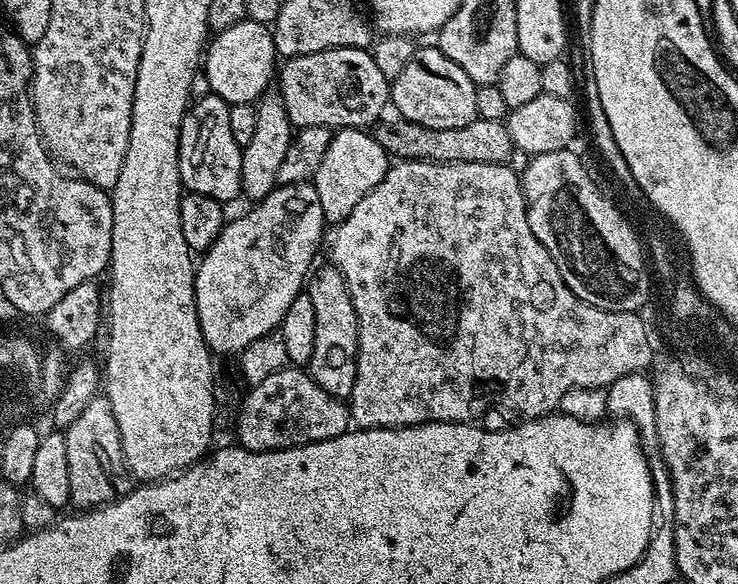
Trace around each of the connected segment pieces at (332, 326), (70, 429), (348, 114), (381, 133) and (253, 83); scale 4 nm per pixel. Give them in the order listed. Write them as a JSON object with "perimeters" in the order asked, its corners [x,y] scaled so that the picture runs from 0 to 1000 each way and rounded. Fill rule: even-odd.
{"perimeters":[[[[449,455],[438,457],[430,457],[415,481],[415,503],[425,524],[425,606],[417,615],[415,635],[442,675],[470,682],[477,675],[482,646],[485,545],[461,464]]],[[[131,675],[117,702],[106,709],[99,726],[91,728],[89,798],[95,798],[95,858],[104,872],[118,873],[146,863],[164,848],[165,836],[157,830],[156,815],[165,808],[163,765],[165,750],[160,743],[160,723],[149,702],[146,680]]],[[[454,82],[431,86],[431,92],[392,96],[377,116],[377,156],[392,209],[401,223],[420,216],[499,223],[528,178],[528,139],[512,120],[499,82]]],[[[546,202],[538,207],[538,212],[531,214],[516,211],[507,226],[509,241],[526,259],[527,269],[537,274],[581,274],[600,281],[625,274],[626,277],[680,281],[692,276],[692,267],[696,267],[688,214],[683,209],[664,209],[646,202],[631,216],[615,223],[588,223],[558,212]]],[[[332,33],[306,51],[291,57],[280,77],[274,98],[274,122],[287,149],[286,163],[299,164],[310,178],[347,178],[359,156],[366,151],[371,137],[371,125],[377,116],[377,98],[371,65],[364,43],[351,41],[343,34]]]]}

